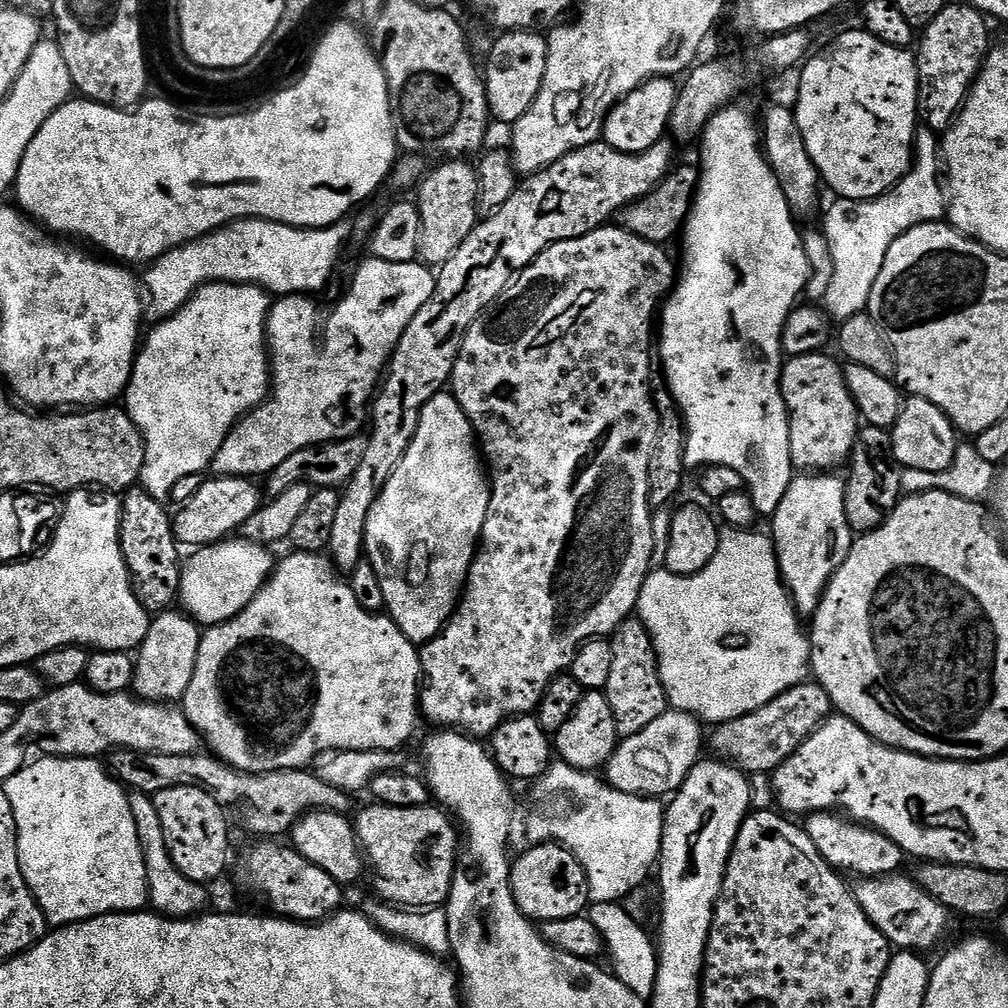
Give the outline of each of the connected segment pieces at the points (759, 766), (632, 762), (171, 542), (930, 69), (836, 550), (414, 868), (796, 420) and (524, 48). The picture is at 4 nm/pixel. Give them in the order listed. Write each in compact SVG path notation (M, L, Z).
M805 682L778 694L757 712L717 724L710 732L710 748L719 759L737 767L745 774L765 772L771 774L823 726L833 715L832 700L824 687L815 682Z
M669 710L662 714L655 722L650 722L646 730L642 730L633 736L626 736L616 746L616 753L611 756L606 765L606 780L618 791L628 795L640 797L664 798L664 795L674 794L686 782L690 770L699 764L702 759L700 751L706 748L706 728L701 721L697 720L690 712L678 712Z
M139 486L127 489L120 501L120 549L128 567L128 579L132 581L132 592L150 614L169 611L180 595L182 548L172 532L172 516L164 507Z
M948 2L945 3L942 14L938 14L938 18L934 18L934 22L930 22L930 26L926 26L919 33L918 47L914 52L920 91L918 116L933 133L947 132L968 98L968 92L990 51L987 23L989 24L989 21L984 13L974 6L966 2Z
M796 474L793 475L786 494L782 494L782 502L778 510L770 517L770 535L776 546L776 561L780 574L784 578L784 587L788 589L797 613L801 617L815 616L820 599L828 589L828 583L834 573L846 562L852 549L854 533L846 522L846 506L844 505L844 480L836 474Z
M375 802L369 805L369 808L361 810L360 817L355 817L354 827L356 839L360 841L367 863L371 871L372 868L376 871L376 892L380 895L377 897L381 901L409 910L440 908L447 901L452 889L452 880L456 877L458 853L462 848L462 836L453 817L436 806L399 808Z
M818 351L785 359L784 367L780 370L780 392L784 395L790 417L790 454L793 465L800 470L836 470L843 460L845 463L851 457L862 427L860 411L856 409L844 381L841 361L824 355L823 351Z
M508 30L492 44L488 52L488 65L483 65L484 88L488 92L488 110L493 121L501 120L511 126L530 110L534 98L546 74L546 54L548 42L536 30Z

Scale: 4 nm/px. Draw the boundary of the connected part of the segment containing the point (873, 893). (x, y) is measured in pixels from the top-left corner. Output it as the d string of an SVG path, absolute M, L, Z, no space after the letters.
M911 875L870 876L857 879L854 895L858 906L870 918L872 925L888 939L896 950L924 950L932 948L948 932L950 913L942 902L938 902L916 883Z

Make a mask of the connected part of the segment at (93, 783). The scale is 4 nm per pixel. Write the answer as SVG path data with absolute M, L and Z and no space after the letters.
M45 756L34 760L18 774L14 774L3 781L2 790L6 798L10 798L10 806L14 810L14 822L16 823L16 837L18 838L18 858L22 866L22 874L38 902L38 906L44 911L44 917L49 925L63 926L77 924L83 920L89 920L95 916L104 916L107 912L138 912L149 903L148 879L146 878L146 862L144 851L138 838L138 826L134 822L134 814L130 814L129 793L123 784L111 775L107 767L100 765L96 758L65 758L62 756Z

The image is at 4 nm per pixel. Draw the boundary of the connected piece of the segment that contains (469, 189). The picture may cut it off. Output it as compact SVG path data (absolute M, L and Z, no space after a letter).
M452 158L440 162L436 169L429 171L418 185L420 200L418 207L422 218L422 240L419 259L429 266L445 264L470 238L478 223L480 206L480 179L475 167L464 158Z

